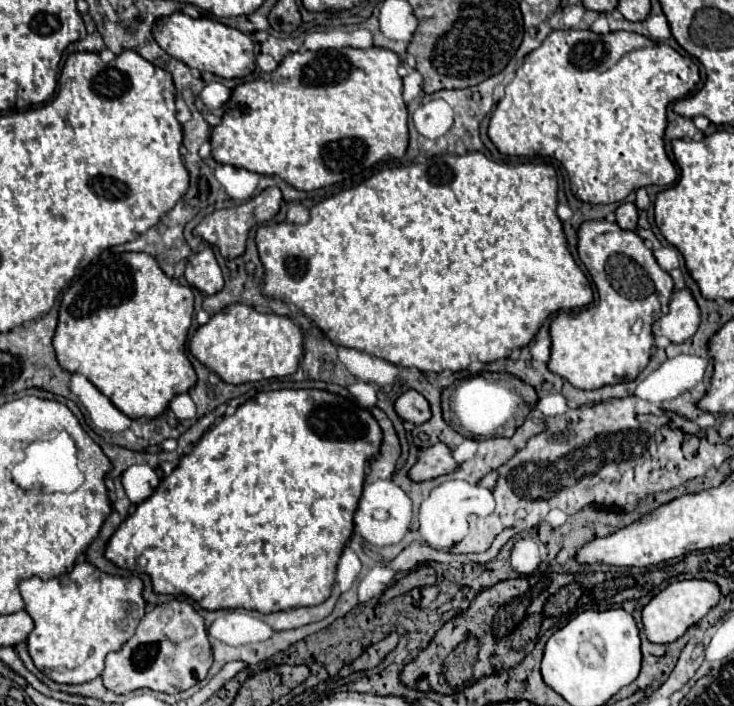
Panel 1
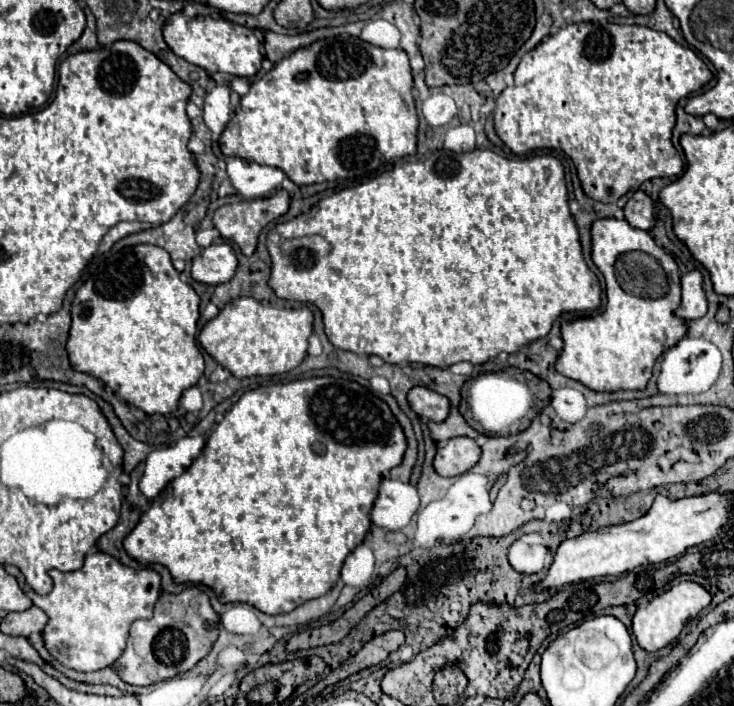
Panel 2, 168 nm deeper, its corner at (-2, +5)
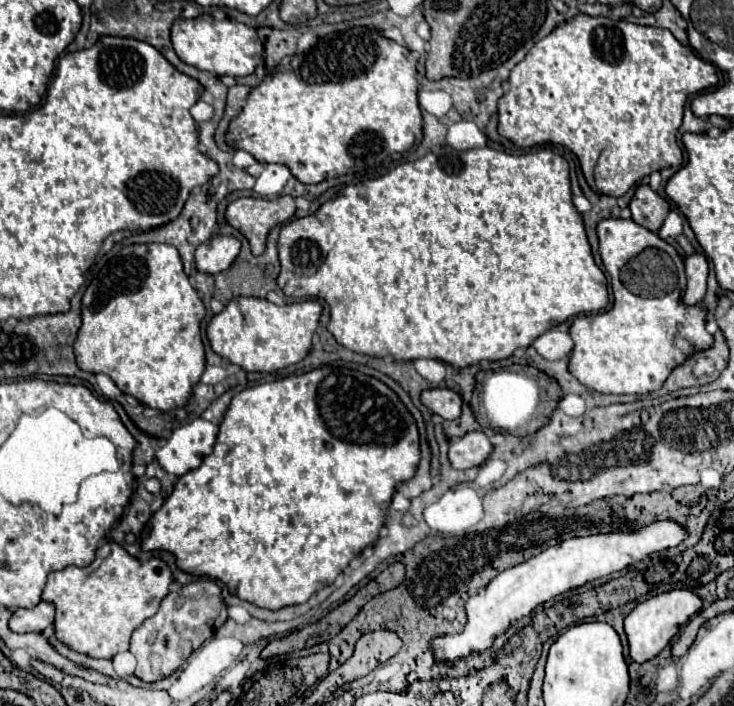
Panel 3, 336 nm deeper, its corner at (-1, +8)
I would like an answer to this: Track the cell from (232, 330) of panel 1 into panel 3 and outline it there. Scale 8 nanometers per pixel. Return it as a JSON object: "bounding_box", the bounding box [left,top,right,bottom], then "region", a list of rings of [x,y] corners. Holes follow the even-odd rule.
{"bounding_box":[207,297,323,371],"region":[[[237,297],[209,321],[207,337],[217,355],[245,371],[277,371],[305,359],[311,349],[311,339],[319,325],[321,311],[323,307],[319,301],[273,305],[259,297]]]}

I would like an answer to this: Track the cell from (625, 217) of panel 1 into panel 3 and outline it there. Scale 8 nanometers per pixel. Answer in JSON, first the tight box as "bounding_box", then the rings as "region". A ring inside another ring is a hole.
{"bounding_box":[629,183,669,233],"region":[[[643,183],[637,187],[635,197],[629,203],[629,209],[633,213],[635,223],[657,233],[669,213],[669,201],[657,195],[649,185]]]}

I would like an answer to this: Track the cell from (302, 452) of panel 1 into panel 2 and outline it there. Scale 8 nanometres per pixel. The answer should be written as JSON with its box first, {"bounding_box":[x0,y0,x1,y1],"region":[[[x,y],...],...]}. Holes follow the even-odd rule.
{"bounding_box":[124,376,406,614],"region":[[[324,376],[250,390],[232,406],[232,410],[222,418],[222,422],[216,424],[216,428],[206,440],[202,454],[190,464],[190,468],[186,468],[184,474],[170,482],[170,490],[166,486],[160,492],[160,496],[152,500],[150,508],[140,516],[136,528],[124,538],[124,550],[140,564],[166,566],[174,578],[174,584],[190,582],[208,586],[222,604],[244,602],[262,610],[264,614],[290,612],[308,600],[324,596],[338,582],[344,558],[366,538],[370,530],[370,508],[374,504],[374,498],[378,496],[378,484],[388,470],[402,462],[404,450],[406,436],[398,420],[392,416],[388,404],[358,382]]]}

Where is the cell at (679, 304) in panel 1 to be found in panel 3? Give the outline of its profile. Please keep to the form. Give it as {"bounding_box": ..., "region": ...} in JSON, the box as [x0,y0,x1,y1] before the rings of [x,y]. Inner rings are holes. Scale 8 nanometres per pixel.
{"bounding_box":[683,253,707,305],"region":[[[693,253],[685,261],[685,275],[687,275],[687,291],[683,297],[685,305],[695,305],[701,303],[705,297],[705,287],[707,287],[707,259],[705,255]]]}

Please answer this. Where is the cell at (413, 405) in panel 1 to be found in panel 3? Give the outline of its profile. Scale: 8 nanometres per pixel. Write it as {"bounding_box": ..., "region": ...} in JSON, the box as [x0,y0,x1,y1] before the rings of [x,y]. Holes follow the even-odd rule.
{"bounding_box":[421,389,463,419],"region":[[[427,389],[421,393],[421,401],[427,409],[441,415],[443,419],[459,419],[463,399],[451,389]]]}

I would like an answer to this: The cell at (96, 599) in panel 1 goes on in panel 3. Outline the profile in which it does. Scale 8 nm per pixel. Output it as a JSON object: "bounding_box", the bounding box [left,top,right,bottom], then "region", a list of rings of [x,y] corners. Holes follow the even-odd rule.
{"bounding_box":[43,541,173,659],"region":[[[105,541],[105,543],[99,545],[97,557],[91,565],[87,565],[87,567],[67,567],[67,569],[61,569],[61,571],[53,571],[49,575],[45,589],[43,589],[43,601],[55,603],[55,607],[57,607],[55,633],[65,645],[69,645],[71,649],[85,653],[89,657],[111,659],[119,651],[129,649],[131,633],[145,619],[149,619],[157,613],[163,597],[167,597],[167,593],[169,593],[171,583],[173,583],[171,569],[163,559],[153,557],[151,561],[143,563],[143,561],[131,557],[119,543]]]}

